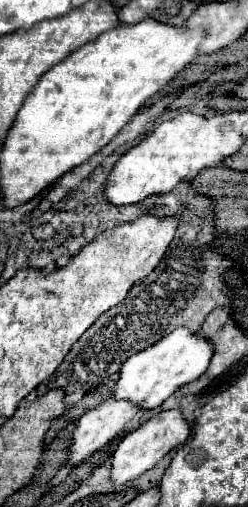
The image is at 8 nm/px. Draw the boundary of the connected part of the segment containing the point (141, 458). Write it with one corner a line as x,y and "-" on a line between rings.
165,410
161,412
161,416
155,416
151,420
147,420
145,424
141,424
137,430
129,432
121,444
117,446
117,450
113,452
111,458
111,470
109,470
109,480
115,486
125,486
127,482
137,480
139,476
143,476
145,472
149,472
153,466
157,466
165,454
169,454
175,446
183,444
189,438
189,424
185,422
185,418
181,416
181,410

